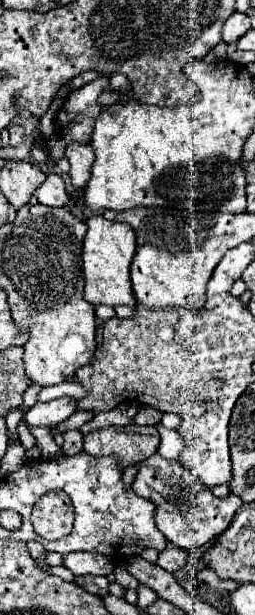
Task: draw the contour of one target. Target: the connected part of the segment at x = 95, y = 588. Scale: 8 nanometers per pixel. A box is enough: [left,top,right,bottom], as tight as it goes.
[75,576,109,596]

